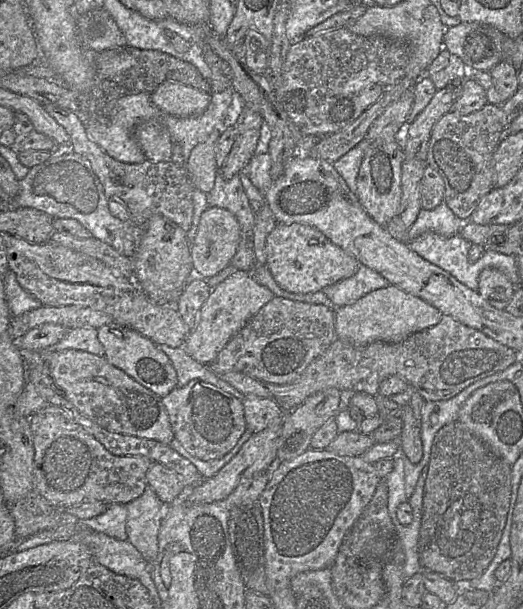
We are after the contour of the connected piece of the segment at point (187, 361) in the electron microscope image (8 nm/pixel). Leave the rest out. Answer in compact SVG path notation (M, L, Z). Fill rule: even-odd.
M161 345L159 347L167 355L176 371L176 388L184 387L191 380L200 380L212 384L239 400L244 401L245 396L241 392L221 379L208 365L196 362L186 353L183 347L172 348L167 345Z

